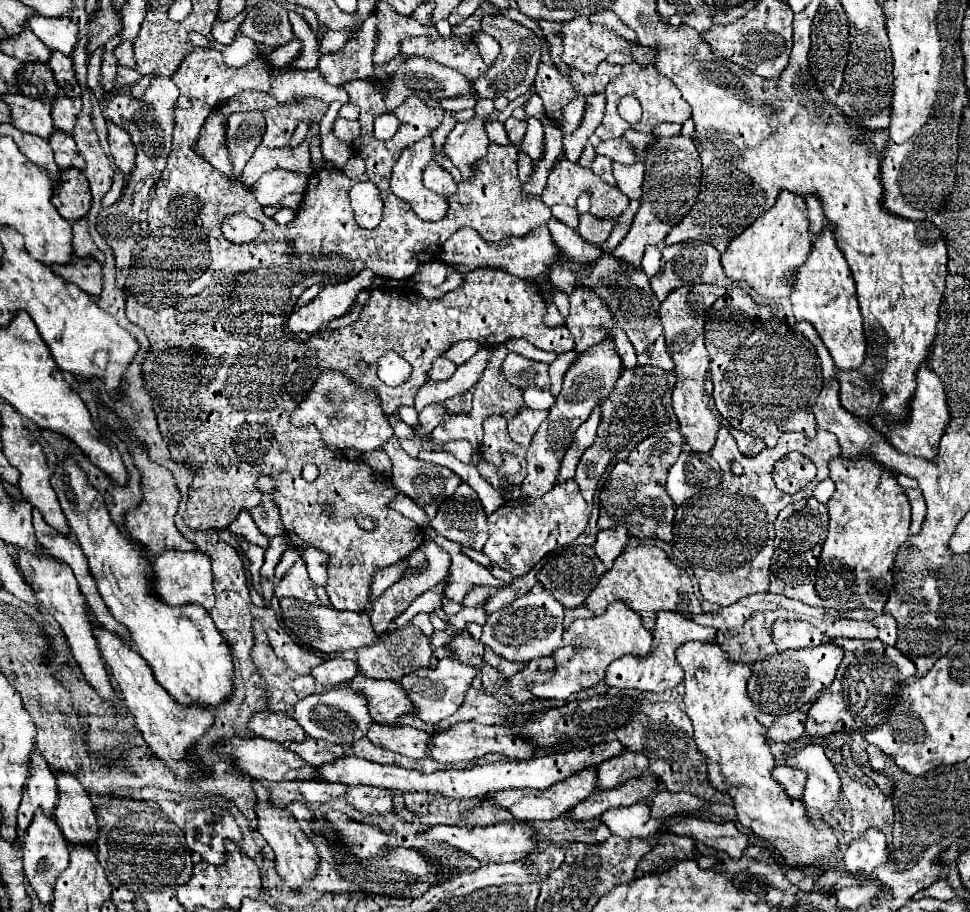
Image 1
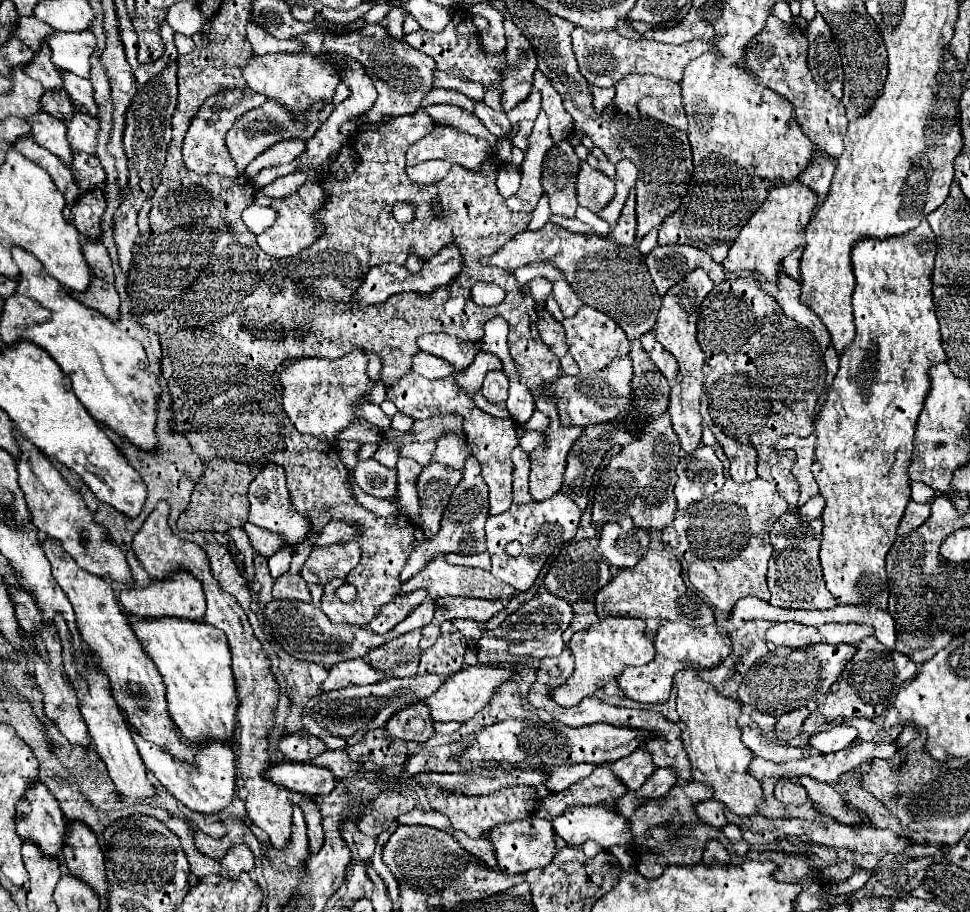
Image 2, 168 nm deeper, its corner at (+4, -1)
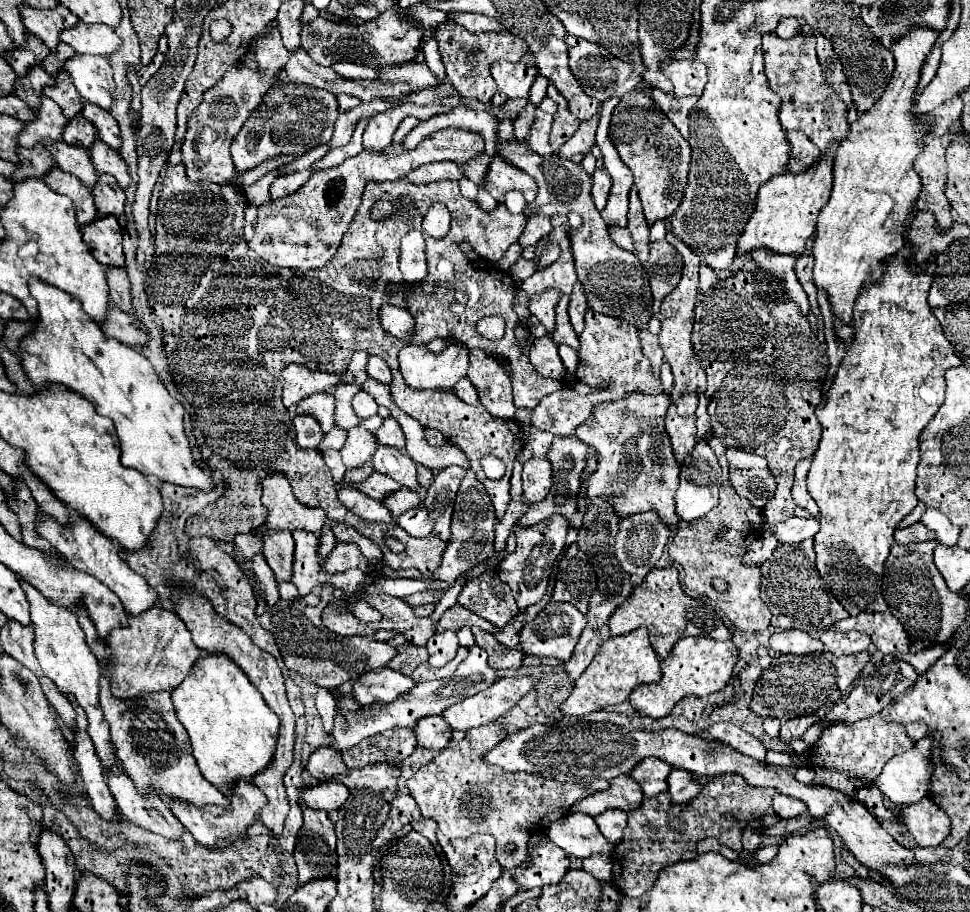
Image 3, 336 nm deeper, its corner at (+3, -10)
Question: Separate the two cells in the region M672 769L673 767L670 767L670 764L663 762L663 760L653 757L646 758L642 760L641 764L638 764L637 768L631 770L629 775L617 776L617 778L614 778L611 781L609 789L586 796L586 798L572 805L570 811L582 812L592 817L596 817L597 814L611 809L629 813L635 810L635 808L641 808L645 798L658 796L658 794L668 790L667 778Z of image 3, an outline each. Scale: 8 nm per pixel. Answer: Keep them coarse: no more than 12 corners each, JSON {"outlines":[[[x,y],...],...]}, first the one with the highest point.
{"outlines":[[[649,757],[629,776],[641,785],[645,798],[668,790],[672,769]],[[631,776],[586,796],[570,811],[592,817],[611,809],[629,813],[645,797]]]}

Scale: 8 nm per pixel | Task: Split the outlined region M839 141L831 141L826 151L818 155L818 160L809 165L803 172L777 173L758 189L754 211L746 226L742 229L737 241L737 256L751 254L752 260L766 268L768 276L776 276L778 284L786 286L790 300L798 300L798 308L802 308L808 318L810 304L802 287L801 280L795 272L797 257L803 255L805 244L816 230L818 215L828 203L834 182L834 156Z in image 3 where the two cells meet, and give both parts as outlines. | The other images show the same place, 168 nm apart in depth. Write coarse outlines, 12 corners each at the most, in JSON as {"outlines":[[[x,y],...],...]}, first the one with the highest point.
{"outlines":[[[831,141],[758,189],[737,256],[803,255],[834,182]],[[758,247],[752,260],[786,286],[808,318],[810,304],[795,272],[797,255]]]}

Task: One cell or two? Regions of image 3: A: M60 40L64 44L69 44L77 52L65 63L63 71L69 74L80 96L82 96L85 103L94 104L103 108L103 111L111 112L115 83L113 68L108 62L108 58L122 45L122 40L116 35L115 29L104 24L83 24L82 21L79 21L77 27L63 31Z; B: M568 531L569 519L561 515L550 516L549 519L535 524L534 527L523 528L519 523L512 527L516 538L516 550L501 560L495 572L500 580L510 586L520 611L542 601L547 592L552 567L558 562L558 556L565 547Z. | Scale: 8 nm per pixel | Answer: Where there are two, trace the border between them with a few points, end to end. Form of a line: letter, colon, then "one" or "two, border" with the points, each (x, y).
A: two, border (77, 53), (101, 55), (107, 59)
B: one

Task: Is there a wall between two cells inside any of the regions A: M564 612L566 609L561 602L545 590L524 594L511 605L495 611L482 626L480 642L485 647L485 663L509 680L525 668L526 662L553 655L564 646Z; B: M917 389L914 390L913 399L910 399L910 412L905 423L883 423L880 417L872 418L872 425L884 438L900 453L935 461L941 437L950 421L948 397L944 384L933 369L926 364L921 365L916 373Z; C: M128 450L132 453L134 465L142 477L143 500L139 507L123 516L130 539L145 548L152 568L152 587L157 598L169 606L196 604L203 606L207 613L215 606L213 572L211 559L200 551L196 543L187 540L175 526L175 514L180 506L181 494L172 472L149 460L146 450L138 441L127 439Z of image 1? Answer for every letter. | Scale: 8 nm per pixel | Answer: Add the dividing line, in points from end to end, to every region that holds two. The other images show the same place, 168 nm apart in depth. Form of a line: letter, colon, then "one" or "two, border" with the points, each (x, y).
A: two, border (485, 647), (487, 646), (499, 656), (525, 663)
B: one
C: two, border (198, 550), (169, 549), (150, 559)

